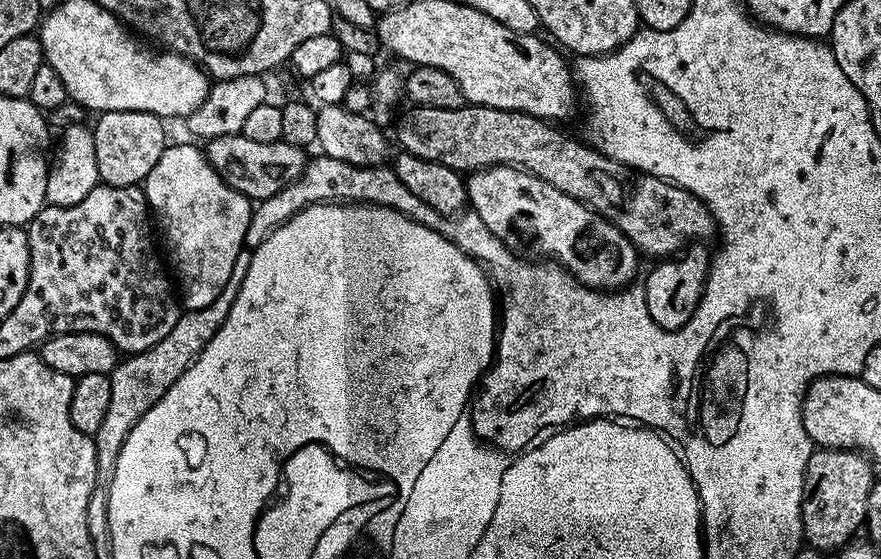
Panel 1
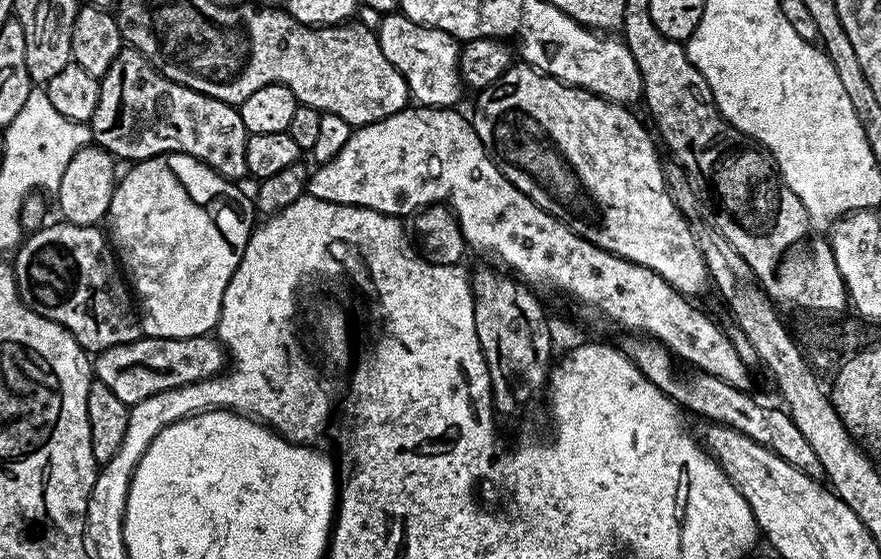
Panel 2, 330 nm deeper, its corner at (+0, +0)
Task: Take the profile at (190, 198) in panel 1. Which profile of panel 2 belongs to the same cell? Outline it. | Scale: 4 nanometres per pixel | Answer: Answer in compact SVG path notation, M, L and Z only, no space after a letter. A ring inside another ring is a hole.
M169 152L163 156L155 156L149 160L142 160L131 165L128 173L119 177L118 183L108 207L106 217L107 231L110 233L110 243L116 253L117 261L126 273L130 281L130 288L133 293L144 303L142 308L142 332L146 336L157 336L158 338L190 338L191 336L206 336L215 329L220 320L220 307L222 298L226 294L226 286L238 270L242 254L248 245L248 239L252 237L254 224L248 221L248 216L244 213L244 196L239 192L237 185L224 176L219 176L208 164L204 164L198 158L190 158L186 154Z

